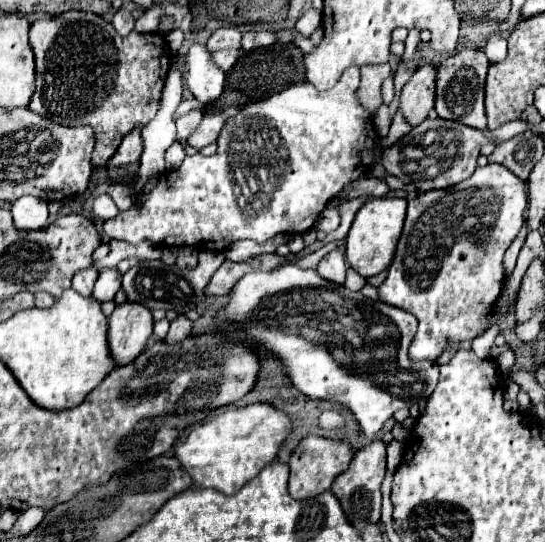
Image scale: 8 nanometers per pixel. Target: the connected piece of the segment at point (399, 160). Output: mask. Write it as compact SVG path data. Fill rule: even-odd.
M426 119L422 125L404 135L394 147L384 151L384 169L406 185L414 183L418 191L446 189L468 179L476 171L480 149L488 143L496 145L496 141L486 137L484 131L446 119Z

